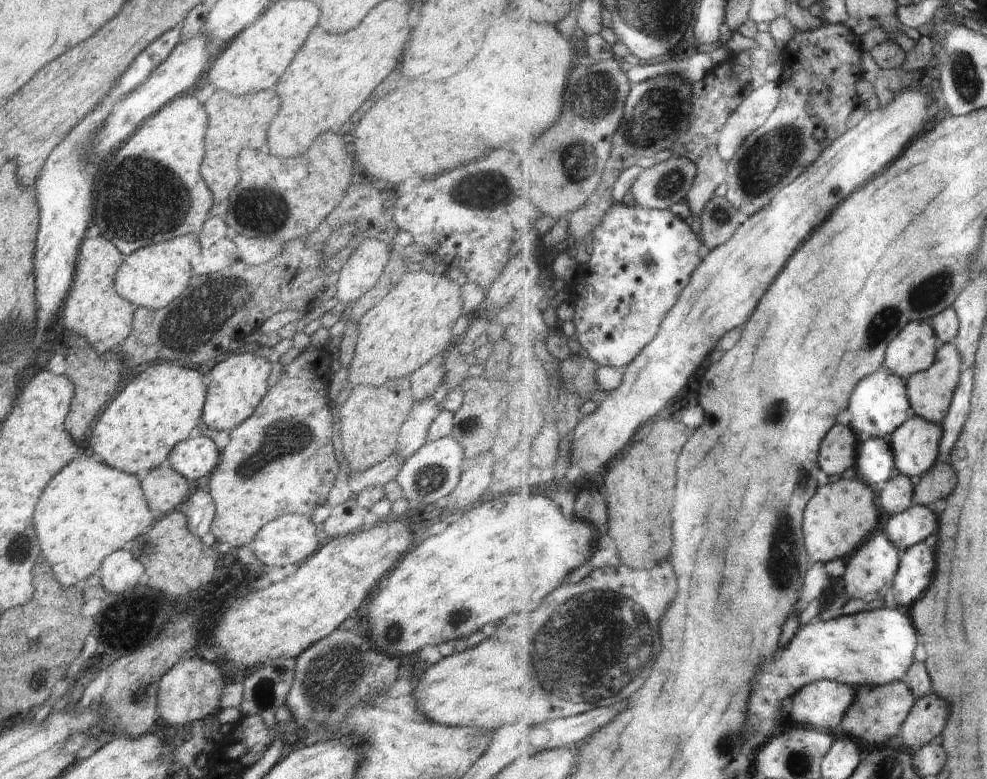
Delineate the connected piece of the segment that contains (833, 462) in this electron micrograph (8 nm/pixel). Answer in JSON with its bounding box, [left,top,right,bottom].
[822,424,858,476]

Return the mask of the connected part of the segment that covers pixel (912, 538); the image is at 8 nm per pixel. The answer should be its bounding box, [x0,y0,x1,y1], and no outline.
[886,506,940,550]

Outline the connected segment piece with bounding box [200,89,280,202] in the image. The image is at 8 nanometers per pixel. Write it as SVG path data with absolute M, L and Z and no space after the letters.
M217 89L204 104L208 115L208 128L205 134L205 156L200 166L200 176L212 191L214 200L228 200L230 193L238 186L240 170L238 156L244 148L262 148L266 140L268 126L278 114L280 98L272 90L264 90L252 96L230 96Z

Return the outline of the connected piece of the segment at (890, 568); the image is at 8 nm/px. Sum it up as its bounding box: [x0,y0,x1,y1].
[842,534,900,604]

